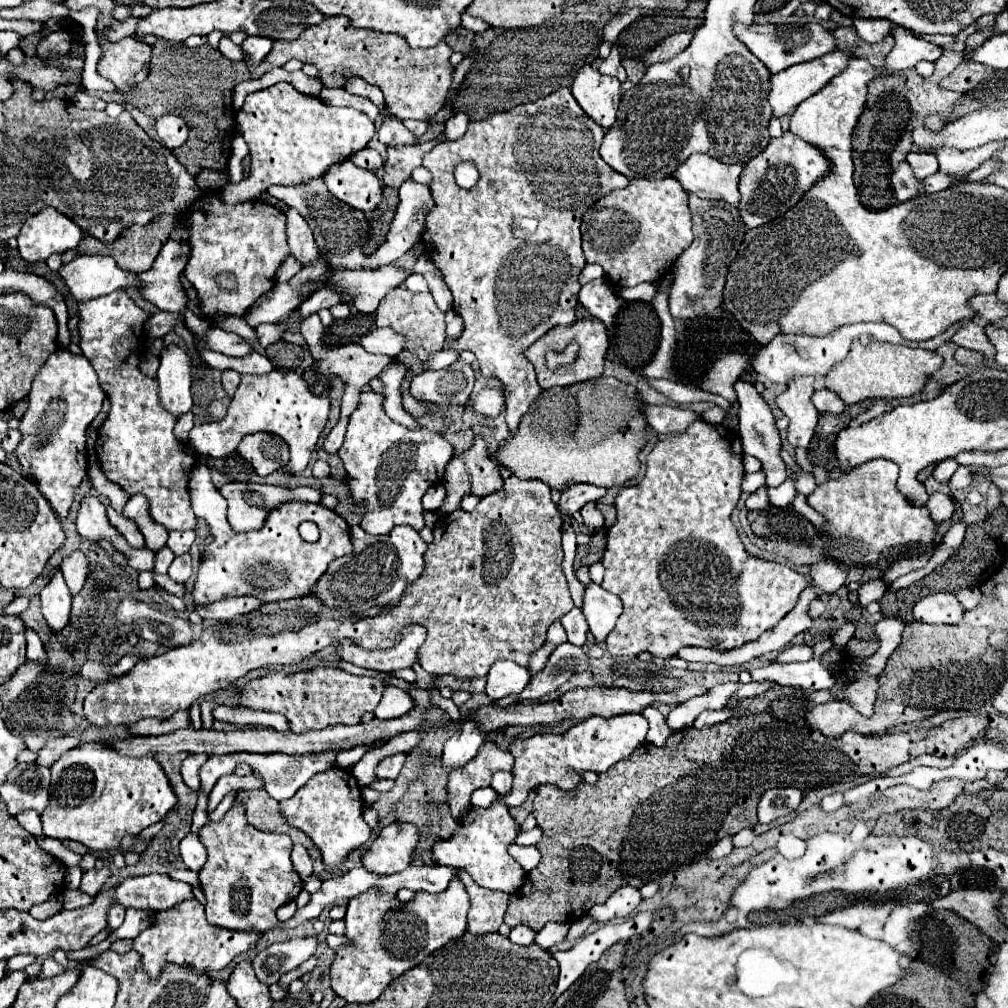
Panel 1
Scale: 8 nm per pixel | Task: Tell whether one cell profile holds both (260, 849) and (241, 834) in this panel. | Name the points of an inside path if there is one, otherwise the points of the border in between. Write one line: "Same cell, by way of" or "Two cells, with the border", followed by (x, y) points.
Same cell, by way of (248, 844)

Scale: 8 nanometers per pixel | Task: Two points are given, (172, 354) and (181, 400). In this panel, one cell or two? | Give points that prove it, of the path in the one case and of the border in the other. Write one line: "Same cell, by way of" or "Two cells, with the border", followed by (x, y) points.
Same cell, by way of (175, 378)

